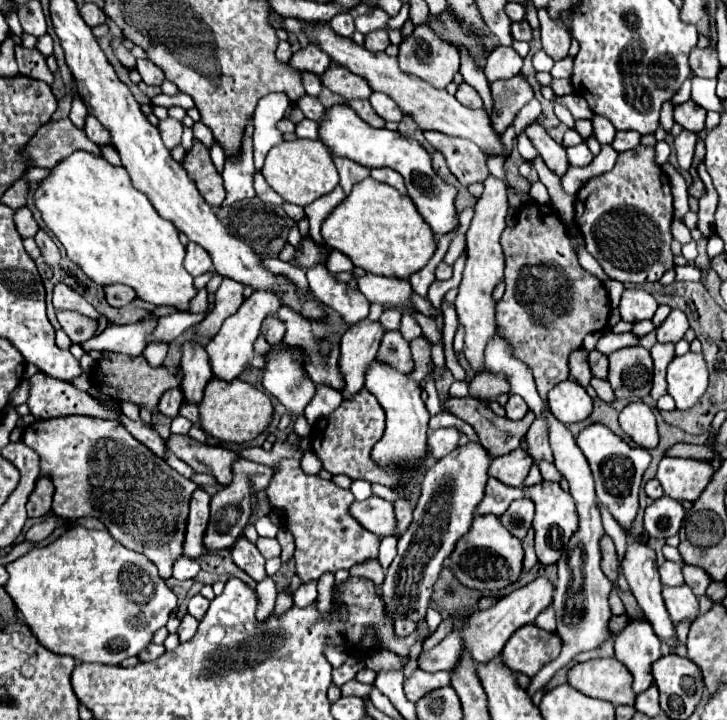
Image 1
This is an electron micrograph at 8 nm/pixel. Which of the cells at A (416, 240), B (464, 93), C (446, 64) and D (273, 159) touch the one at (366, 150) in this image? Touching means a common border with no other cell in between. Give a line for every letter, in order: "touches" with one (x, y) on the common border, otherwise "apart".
A: touches (420, 215)
B: apart
C: apart
D: touches (324, 145)

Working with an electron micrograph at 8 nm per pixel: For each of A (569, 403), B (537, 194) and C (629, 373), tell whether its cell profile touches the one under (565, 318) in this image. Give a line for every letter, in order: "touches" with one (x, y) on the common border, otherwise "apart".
A: touches (550, 390)
B: touches (539, 203)
C: apart

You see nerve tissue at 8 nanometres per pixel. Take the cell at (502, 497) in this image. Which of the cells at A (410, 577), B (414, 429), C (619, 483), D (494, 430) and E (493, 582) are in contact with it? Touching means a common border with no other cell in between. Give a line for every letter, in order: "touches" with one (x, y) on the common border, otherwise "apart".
A: touches (483, 495)
B: apart
C: apart
D: apart
E: touches (488, 514)

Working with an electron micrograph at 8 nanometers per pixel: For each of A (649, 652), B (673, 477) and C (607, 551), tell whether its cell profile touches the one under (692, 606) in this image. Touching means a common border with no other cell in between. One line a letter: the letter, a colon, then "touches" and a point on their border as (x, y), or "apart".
A: apart
B: apart
C: apart

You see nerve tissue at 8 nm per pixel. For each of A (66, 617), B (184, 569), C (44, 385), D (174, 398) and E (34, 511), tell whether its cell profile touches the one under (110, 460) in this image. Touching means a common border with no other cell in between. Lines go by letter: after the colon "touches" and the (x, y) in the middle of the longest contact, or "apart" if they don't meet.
A: touches (137, 552)
B: touches (174, 564)
C: touches (77, 414)
D: apart
E: touches (53, 489)

